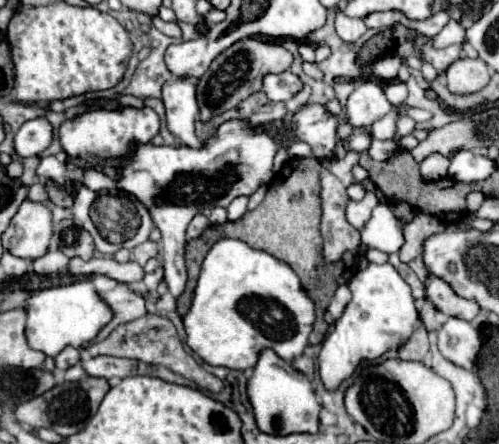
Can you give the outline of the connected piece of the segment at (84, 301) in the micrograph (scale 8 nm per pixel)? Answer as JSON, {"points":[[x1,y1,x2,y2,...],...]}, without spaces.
{"points":[[90,280,38,290,26,300,24,310,28,318,26,320,28,346,44,352,46,356,56,356,66,346,82,348,86,342,94,340,98,332,114,318,112,308,100,298]]}

